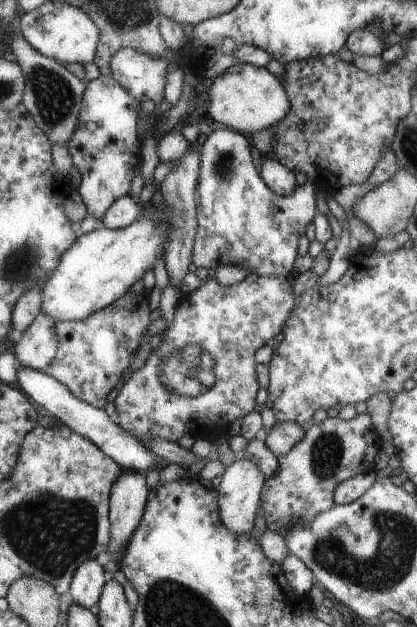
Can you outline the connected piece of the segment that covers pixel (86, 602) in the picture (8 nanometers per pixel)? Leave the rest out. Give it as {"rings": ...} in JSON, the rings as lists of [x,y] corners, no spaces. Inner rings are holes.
{"rings":[[[89,559],[77,569],[71,584],[71,595],[74,603],[88,609],[97,610],[103,589],[109,580],[106,568],[98,559]]]}

